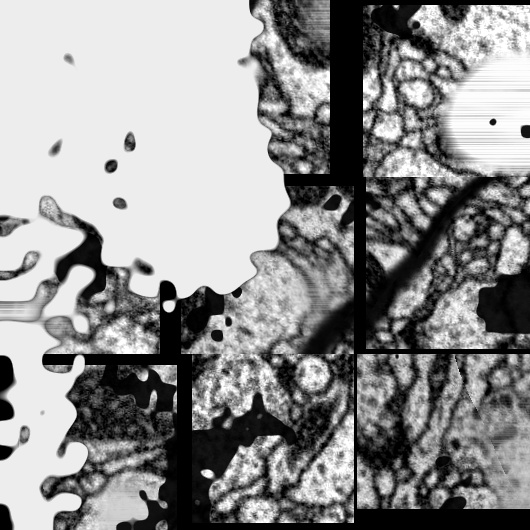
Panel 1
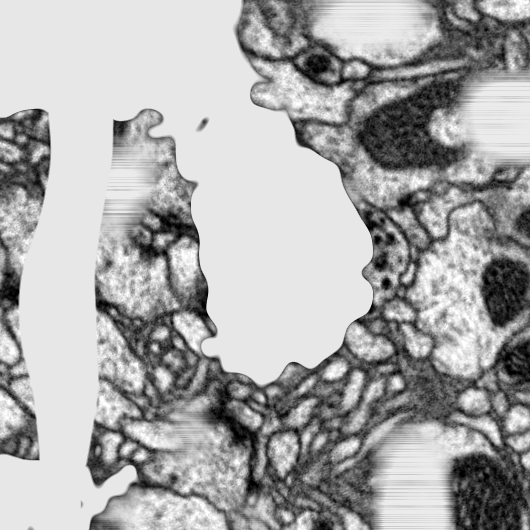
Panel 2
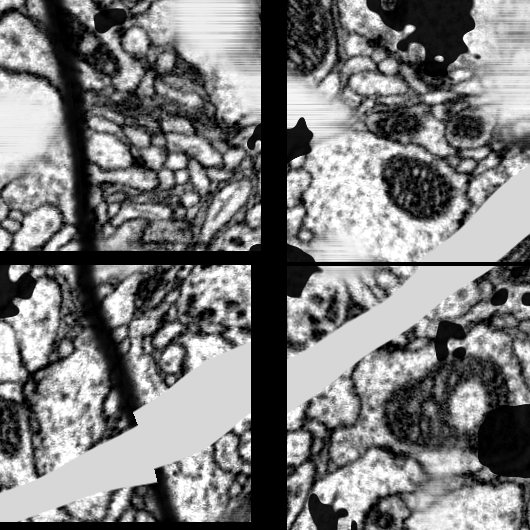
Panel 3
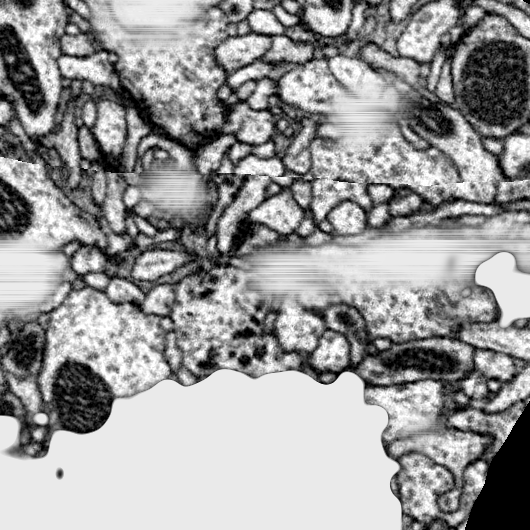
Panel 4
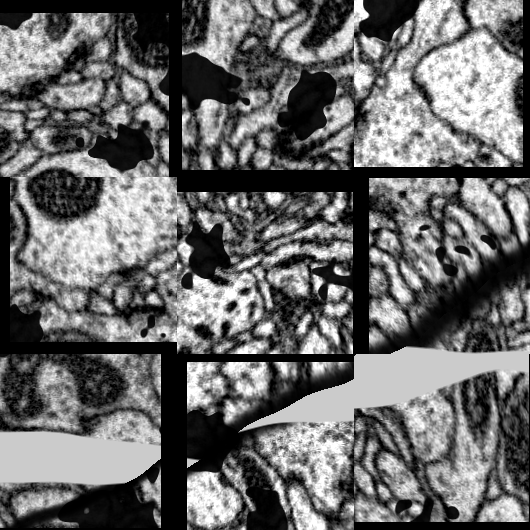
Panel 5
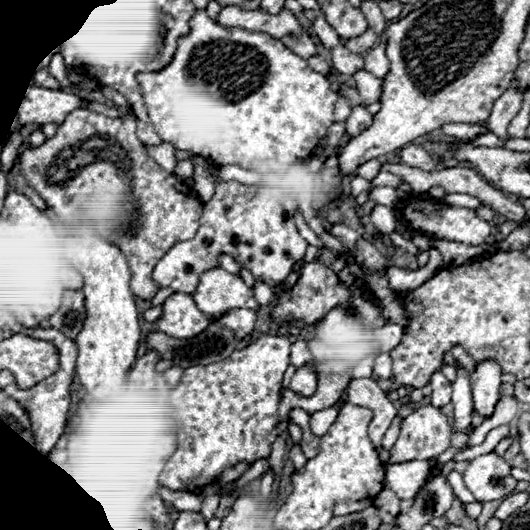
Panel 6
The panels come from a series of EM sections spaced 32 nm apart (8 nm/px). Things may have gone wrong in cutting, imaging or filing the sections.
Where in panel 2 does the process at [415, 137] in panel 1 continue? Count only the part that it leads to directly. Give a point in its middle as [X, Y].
[487, 381]

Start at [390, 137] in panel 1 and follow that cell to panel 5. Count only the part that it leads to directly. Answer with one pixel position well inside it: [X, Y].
[121, 116]

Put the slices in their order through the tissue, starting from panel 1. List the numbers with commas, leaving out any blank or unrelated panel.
1, 2, 3, 4, 5, 6

